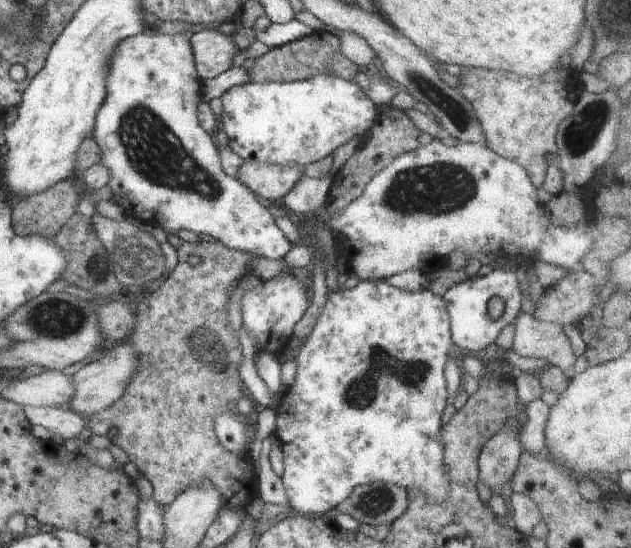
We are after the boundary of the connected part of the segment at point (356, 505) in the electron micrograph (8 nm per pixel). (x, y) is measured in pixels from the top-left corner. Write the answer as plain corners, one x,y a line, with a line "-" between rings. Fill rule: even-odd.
391,483
360,484
335,507
335,512
350,514
360,524
390,526
408,505
407,491

